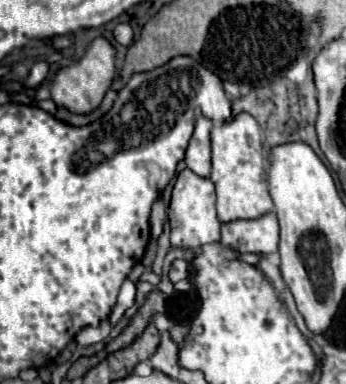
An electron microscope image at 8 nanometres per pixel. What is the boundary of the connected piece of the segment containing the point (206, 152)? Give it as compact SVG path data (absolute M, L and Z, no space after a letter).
M197 116L195 132L185 152L187 168L201 178L209 178L209 172L211 172L211 138L209 138L211 128L213 128L211 120Z

